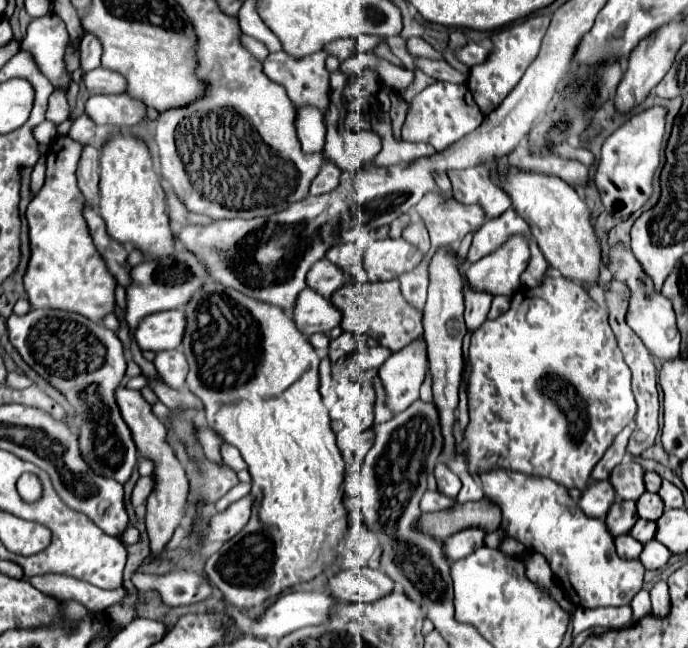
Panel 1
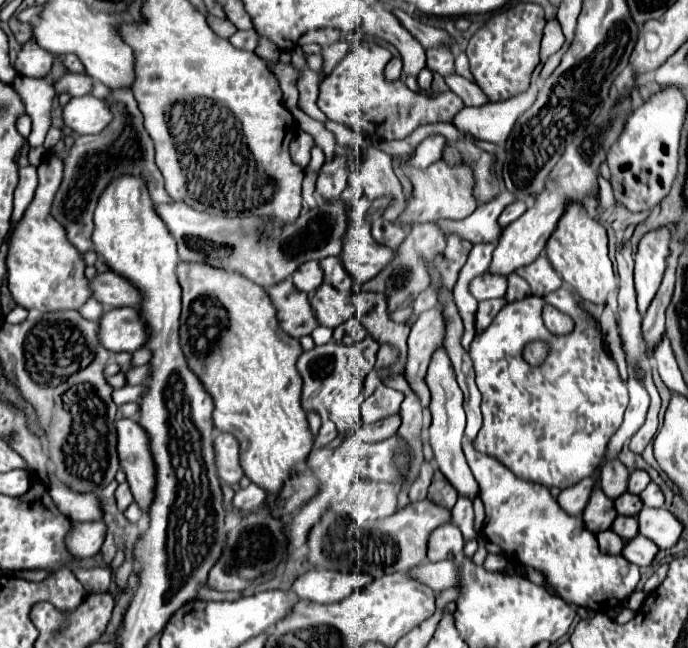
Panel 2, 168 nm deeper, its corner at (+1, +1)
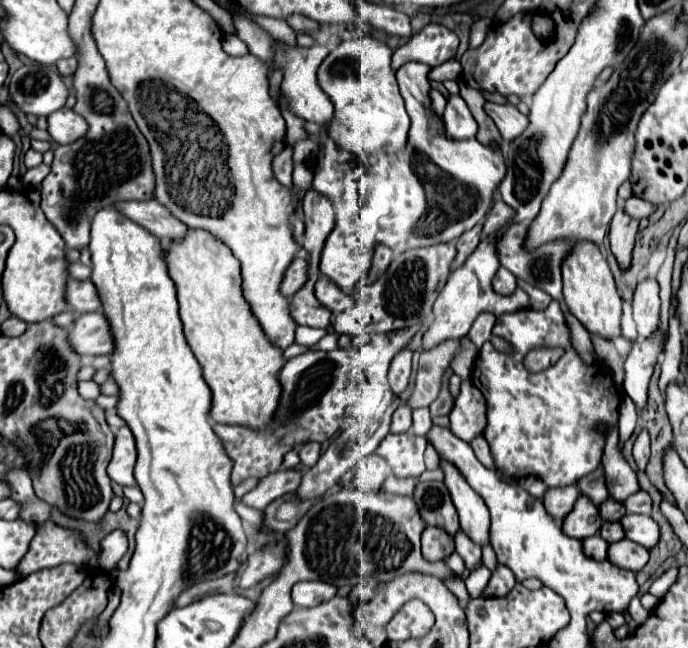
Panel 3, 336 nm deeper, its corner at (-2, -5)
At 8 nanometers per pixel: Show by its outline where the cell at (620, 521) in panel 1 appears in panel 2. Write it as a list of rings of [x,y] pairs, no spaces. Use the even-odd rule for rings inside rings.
[[[599,474],[594,475],[596,484],[594,486],[594,492],[592,492],[592,498],[582,514],[584,522],[586,522],[586,528],[594,534],[602,532],[602,530],[608,530],[614,522],[614,518],[618,516],[618,512],[614,510],[614,500],[606,498],[606,494],[602,494],[599,486]]]

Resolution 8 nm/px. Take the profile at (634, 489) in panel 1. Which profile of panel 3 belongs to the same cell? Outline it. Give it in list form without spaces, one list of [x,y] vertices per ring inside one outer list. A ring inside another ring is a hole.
[[[597,468],[593,470],[589,476],[583,476],[577,486],[581,488],[581,494],[589,496],[589,500],[593,500],[593,504],[601,504],[603,500],[609,498],[609,492],[607,492],[607,486],[605,486],[605,478],[603,478],[603,470]]]

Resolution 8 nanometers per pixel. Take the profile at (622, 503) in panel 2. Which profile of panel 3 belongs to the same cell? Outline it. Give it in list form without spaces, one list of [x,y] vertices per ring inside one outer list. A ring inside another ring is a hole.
[[[605,500],[603,504],[599,504],[599,514],[603,520],[609,520],[609,522],[617,522],[621,520],[621,516],[625,514],[625,508],[621,502],[615,502],[615,500]]]

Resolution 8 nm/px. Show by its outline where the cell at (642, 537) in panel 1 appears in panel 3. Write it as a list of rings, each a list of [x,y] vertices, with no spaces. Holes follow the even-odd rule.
[[[603,522],[601,524],[601,530],[599,530],[599,536],[607,542],[617,542],[617,540],[623,540],[625,534],[623,534],[623,528],[619,522]]]

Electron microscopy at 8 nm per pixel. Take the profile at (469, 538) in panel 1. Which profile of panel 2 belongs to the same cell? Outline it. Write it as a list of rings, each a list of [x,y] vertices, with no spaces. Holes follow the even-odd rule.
[[[452,522],[442,524],[430,534],[428,540],[428,558],[430,562],[442,562],[442,560],[456,560],[462,556],[464,550],[464,538],[458,526],[452,526]]]

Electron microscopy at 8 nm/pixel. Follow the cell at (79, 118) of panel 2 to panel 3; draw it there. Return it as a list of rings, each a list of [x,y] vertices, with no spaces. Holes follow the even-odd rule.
[[[61,108],[47,118],[47,132],[55,144],[71,144],[87,132],[87,122],[71,108]]]

